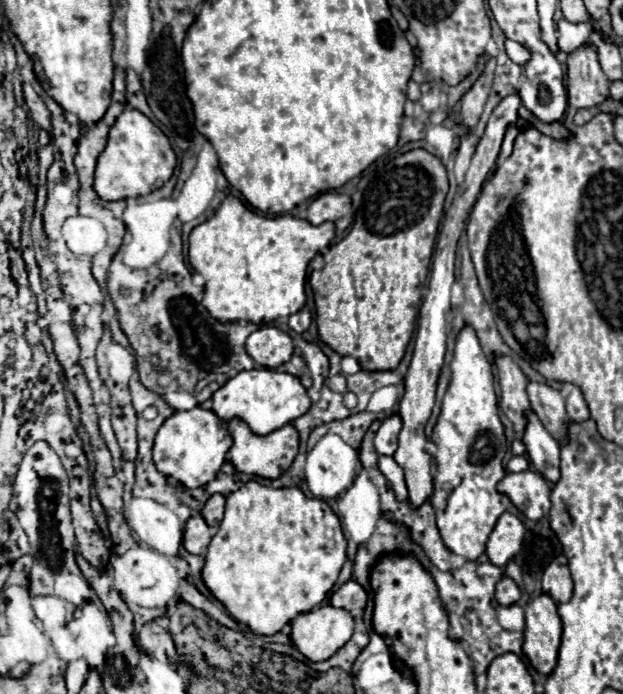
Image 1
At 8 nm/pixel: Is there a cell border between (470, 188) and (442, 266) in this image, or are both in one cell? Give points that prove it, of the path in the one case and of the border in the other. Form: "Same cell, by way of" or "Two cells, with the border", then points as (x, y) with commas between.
Same cell, by way of (451, 228)

